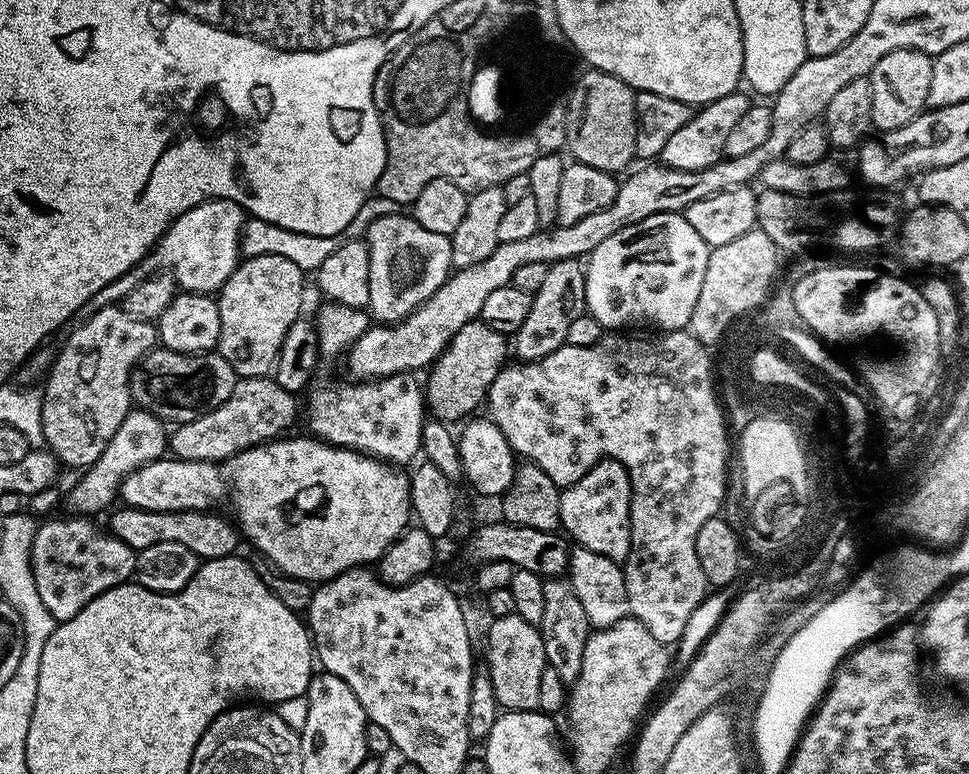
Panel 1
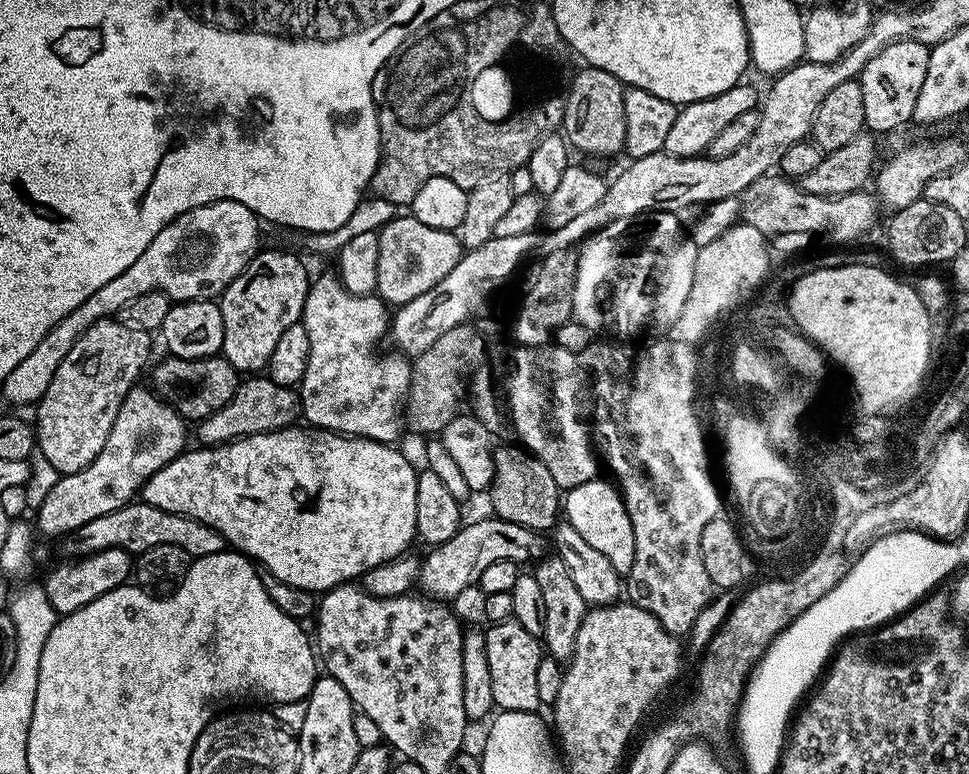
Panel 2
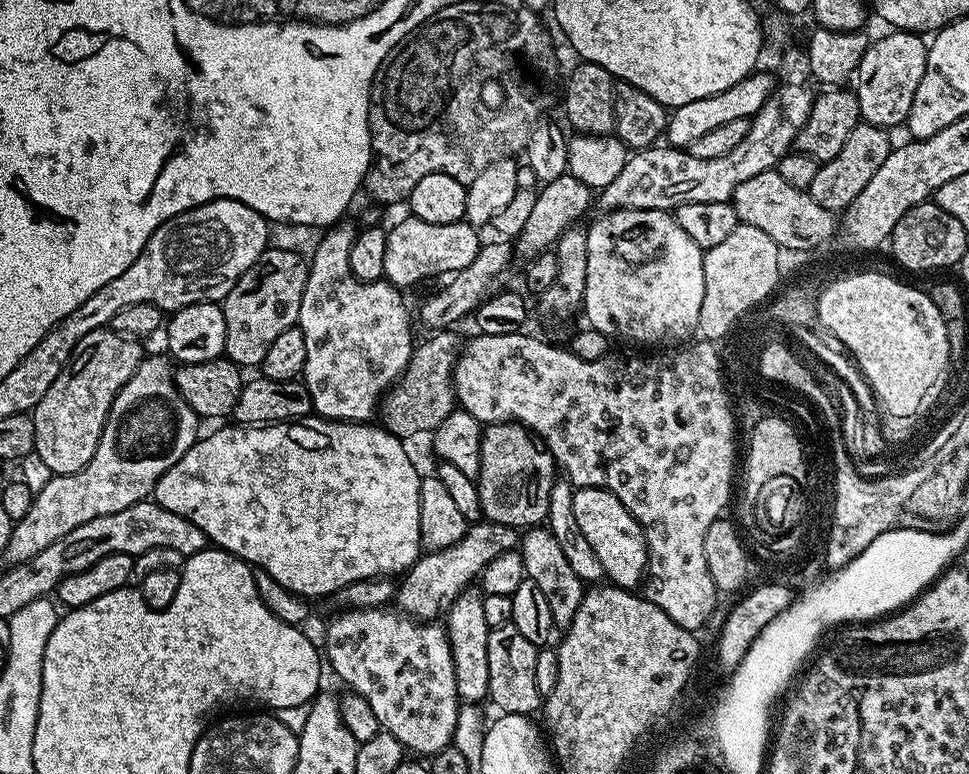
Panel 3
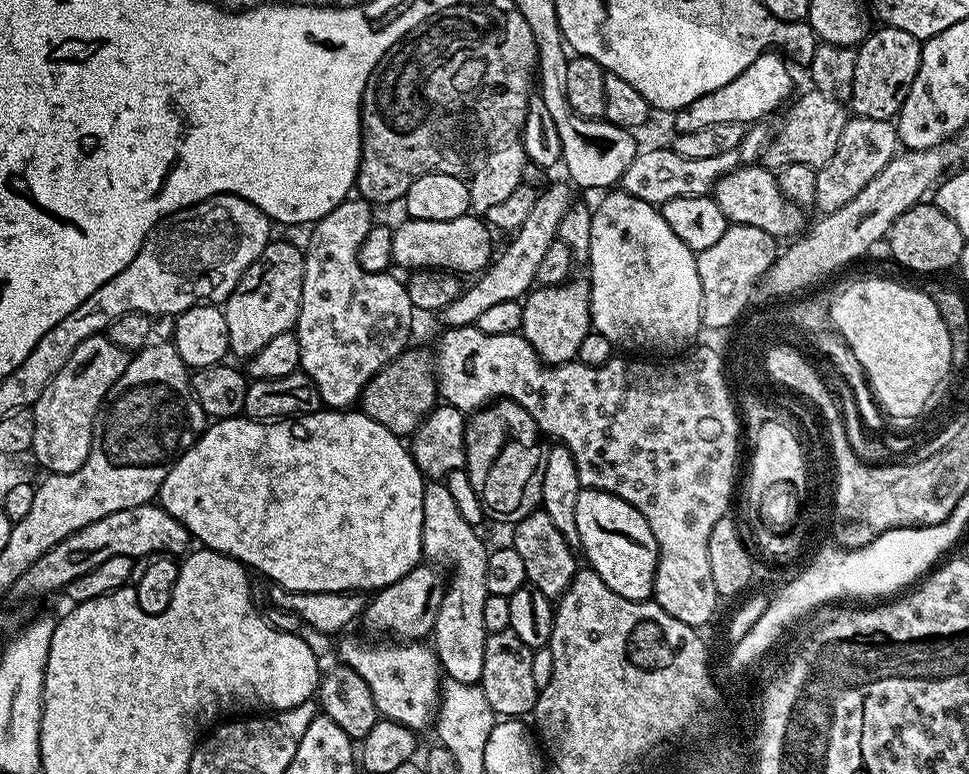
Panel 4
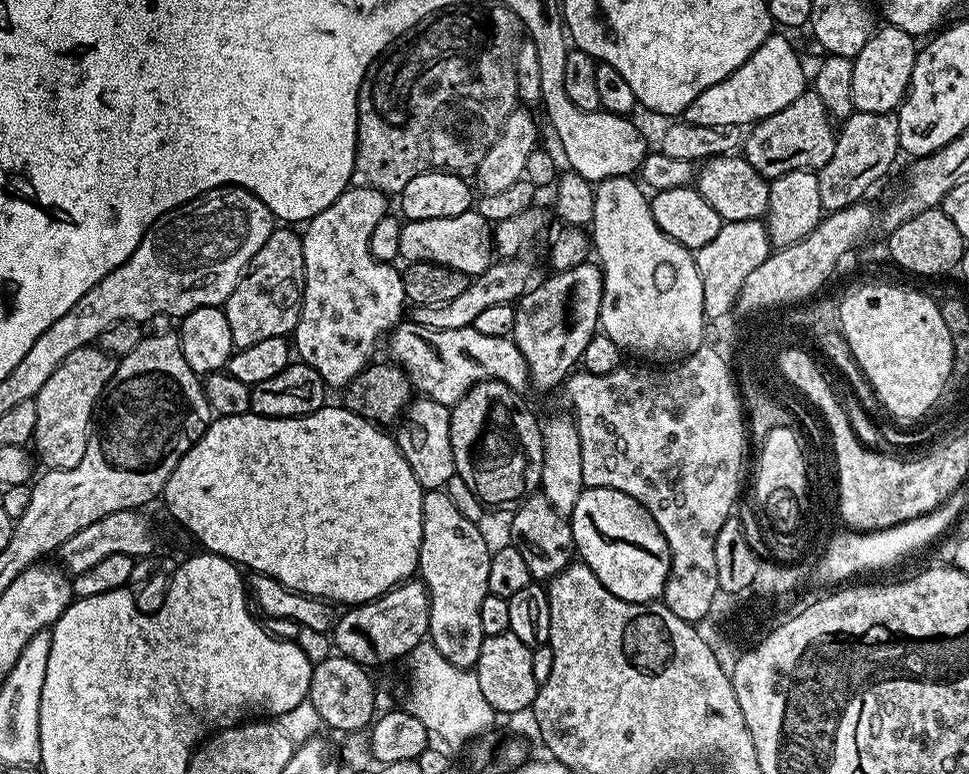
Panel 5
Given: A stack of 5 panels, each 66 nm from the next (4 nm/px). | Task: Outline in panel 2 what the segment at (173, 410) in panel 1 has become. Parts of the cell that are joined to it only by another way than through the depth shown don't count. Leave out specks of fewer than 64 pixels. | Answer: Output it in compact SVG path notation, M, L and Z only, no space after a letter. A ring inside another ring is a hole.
M220 354L206 358L178 358L169 355L167 359L156 369L151 369L153 372L150 387L188 422L205 420L210 414L222 410L222 406L226 406L226 402L234 398L236 387L242 382L236 367Z

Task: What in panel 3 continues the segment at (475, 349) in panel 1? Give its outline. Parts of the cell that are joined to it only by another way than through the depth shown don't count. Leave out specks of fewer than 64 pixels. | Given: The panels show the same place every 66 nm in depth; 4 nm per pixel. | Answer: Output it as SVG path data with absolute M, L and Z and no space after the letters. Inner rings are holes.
M438 330L428 340L413 349L406 371L385 393L378 409L382 426L403 440L431 433L446 420L456 408L453 370L462 351L462 340L452 330Z

